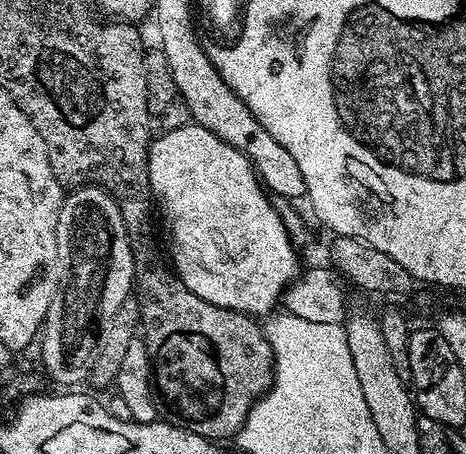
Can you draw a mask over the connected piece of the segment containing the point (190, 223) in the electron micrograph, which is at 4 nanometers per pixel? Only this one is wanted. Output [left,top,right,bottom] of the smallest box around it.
[147,122,301,318]

